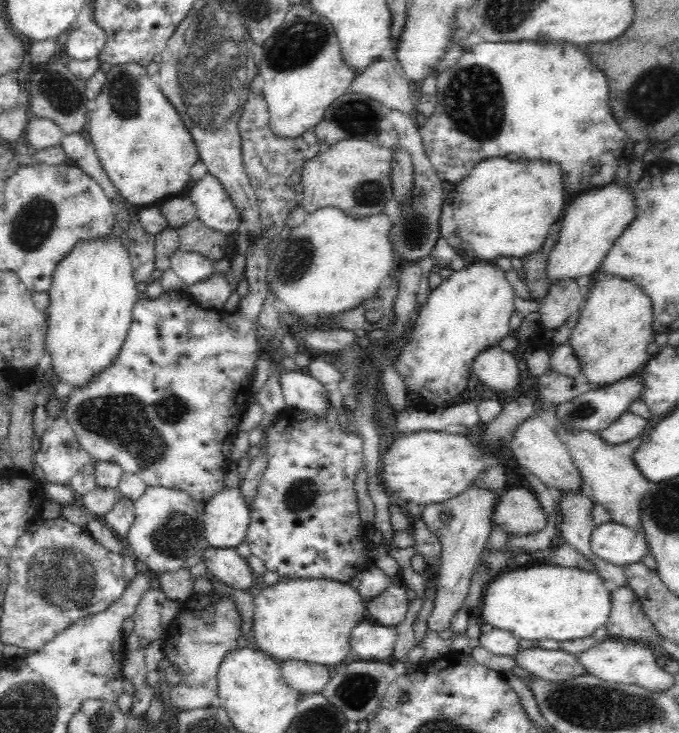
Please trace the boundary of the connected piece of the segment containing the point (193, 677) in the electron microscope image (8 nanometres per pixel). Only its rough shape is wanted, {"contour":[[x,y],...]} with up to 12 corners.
{"contour":[[193,592],[161,636],[183,679],[181,709],[217,703],[217,672],[242,617],[232,597]]}

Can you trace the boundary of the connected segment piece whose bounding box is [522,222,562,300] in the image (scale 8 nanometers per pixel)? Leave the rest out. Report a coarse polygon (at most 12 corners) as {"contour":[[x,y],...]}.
{"contour":[[554,223],[542,248],[522,259],[529,299],[548,292],[545,268],[561,223]]}

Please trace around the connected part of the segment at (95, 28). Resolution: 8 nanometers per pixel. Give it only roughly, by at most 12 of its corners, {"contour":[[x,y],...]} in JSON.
{"contour":[[94,21],[70,29],[67,58],[97,58],[107,42]]}

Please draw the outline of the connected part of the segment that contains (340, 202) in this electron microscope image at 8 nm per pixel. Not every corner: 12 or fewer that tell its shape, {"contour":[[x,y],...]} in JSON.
{"contour":[[339,140],[304,164],[302,208],[352,218],[393,198],[393,148]]}

